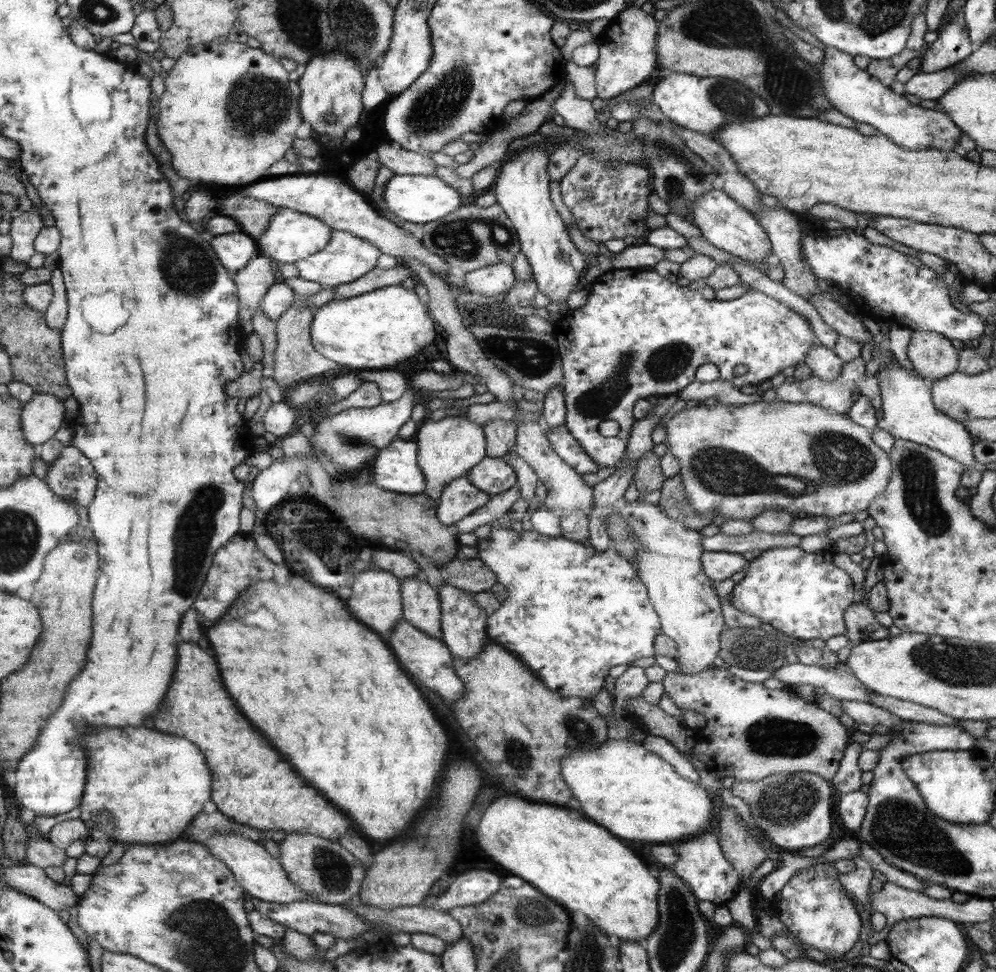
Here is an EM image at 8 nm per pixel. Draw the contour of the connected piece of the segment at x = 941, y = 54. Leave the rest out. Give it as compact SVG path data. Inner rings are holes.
M962 10L953 16L946 12L936 32L939 34L938 39L924 54L921 72L938 72L954 67L962 60L968 59L975 50L968 37Z

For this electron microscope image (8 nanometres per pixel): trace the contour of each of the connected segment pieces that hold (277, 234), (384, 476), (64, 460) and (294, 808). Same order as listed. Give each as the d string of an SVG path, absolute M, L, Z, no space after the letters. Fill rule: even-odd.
M278 208L278 211L274 213L274 218L270 219L270 226L266 227L266 232L257 239L261 246L262 256L272 262L293 264L325 250L331 238L333 238L333 228L330 228L325 221L318 220L318 217L308 216L294 209Z
M398 435L388 447L379 451L366 471L371 481L382 489L404 495L422 495L427 488L427 480L419 465L419 450L415 440L404 440Z
M70 445L62 448L61 456L48 468L46 481L68 503L88 506L96 498L100 478L89 457Z
M194 641L180 642L174 684L166 692L166 704L158 707L152 720L160 732L186 736L186 740L194 740L206 752L206 760L214 768L212 802L216 803L217 810L258 831L310 833L331 841L350 832L350 820L310 788L242 716L222 684L216 659Z

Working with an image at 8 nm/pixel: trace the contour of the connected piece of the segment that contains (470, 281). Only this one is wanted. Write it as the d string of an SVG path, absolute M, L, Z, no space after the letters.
M506 262L466 273L464 277L467 292L477 292L486 296L508 292L508 289L516 282L513 266Z

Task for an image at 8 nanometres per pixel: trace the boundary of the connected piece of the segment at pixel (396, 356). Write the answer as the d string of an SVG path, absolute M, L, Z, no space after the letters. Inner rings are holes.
M386 286L360 296L347 299L332 299L315 309L310 328L312 346L320 353L344 366L366 370L388 369L420 352L434 340L434 322L426 312L426 304L418 302L418 294L400 286Z

